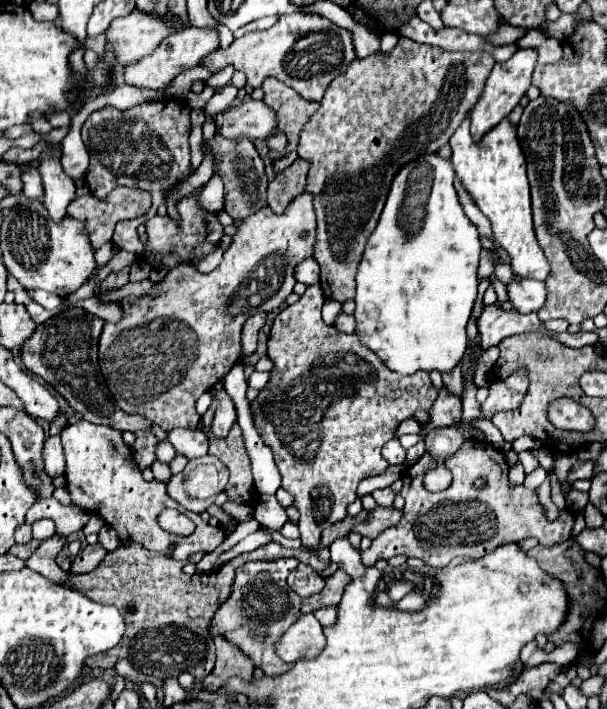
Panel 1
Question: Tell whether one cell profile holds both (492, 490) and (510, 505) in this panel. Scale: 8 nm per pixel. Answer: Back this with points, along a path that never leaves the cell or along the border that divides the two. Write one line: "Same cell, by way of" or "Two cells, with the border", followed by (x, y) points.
Same cell, by way of (506, 512)

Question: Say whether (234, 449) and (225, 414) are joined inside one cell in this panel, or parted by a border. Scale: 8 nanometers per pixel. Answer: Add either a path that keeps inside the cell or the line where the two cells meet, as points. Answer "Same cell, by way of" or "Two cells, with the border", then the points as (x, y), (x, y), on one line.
Two cells, with the border (215, 396), (219, 404), (216, 412), (214, 412), (210, 432), (216, 438), (224, 439), (230, 433), (231, 427), (237, 423)

